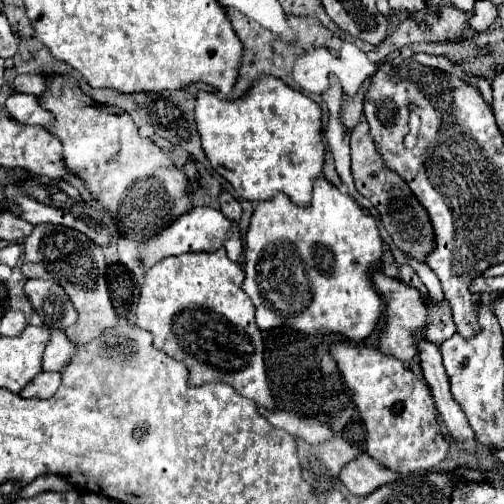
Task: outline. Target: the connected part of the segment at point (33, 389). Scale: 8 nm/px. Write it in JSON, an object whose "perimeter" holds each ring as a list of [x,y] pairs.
{"perimeter":[[[40,372],[22,392],[22,398],[50,398],[60,386],[60,372]]]}

